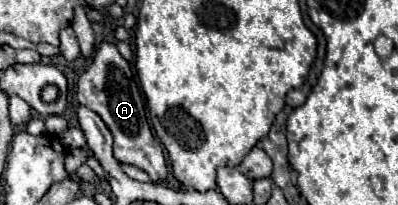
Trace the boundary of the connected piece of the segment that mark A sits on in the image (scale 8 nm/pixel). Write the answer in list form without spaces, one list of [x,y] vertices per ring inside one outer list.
[[[101,42],[91,66],[79,78],[77,100],[83,106],[97,112],[101,120],[107,124],[107,128],[115,138],[113,154],[121,164],[131,164],[141,170],[149,170],[149,176],[153,182],[163,182],[167,178],[169,170],[163,154],[163,144],[151,134],[151,128],[145,116],[145,98],[141,94],[139,84],[133,78],[129,62],[119,54],[115,44]]]

